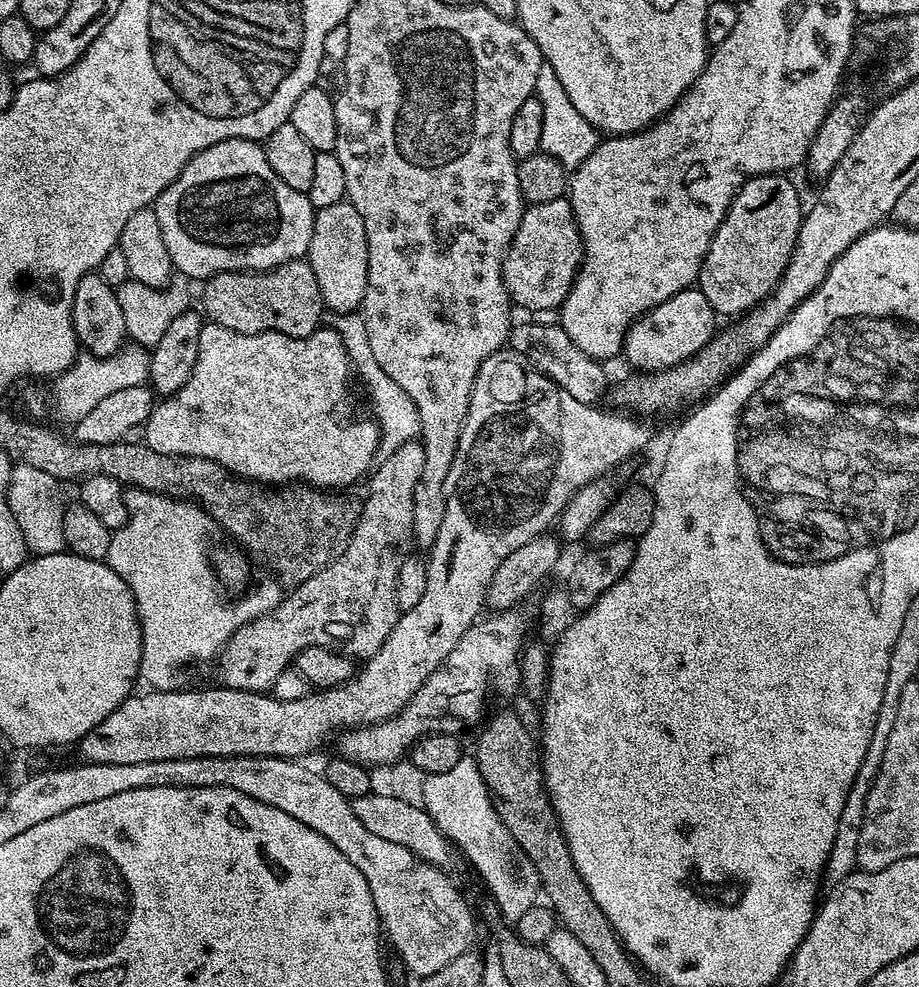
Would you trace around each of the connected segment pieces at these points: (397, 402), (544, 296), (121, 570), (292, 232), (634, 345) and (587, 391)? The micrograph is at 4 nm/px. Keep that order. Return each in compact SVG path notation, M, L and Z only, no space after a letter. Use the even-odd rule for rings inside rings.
M359 311L335 313L331 319L333 320L330 320L330 327L338 333L346 346L349 364L352 365L355 375L357 377L360 375L360 380L364 383L365 390L368 391L368 400L372 403L373 413L371 412L371 415L380 426L380 452L391 454L407 440L419 437L418 410L410 394L406 394L406 390L402 390L402 386L398 386L398 382L394 382L394 378L390 378L390 374L386 374L386 370L378 366L378 362L374 362L374 354L370 351L370 338L366 338L363 315Z
M571 199L528 204L504 256L504 284L513 305L520 307L521 304L532 312L559 309L576 281L583 258L584 239L576 225Z
M138 487L125 491L124 501L128 507L128 521L114 532L114 567L131 590L136 603L136 613L140 616L142 658L139 679L145 680L149 689L171 692L183 685L180 683L184 680L184 667L187 664L200 664L211 656L212 659L219 657L224 643L240 627L280 605L282 588L271 578L262 581L249 596L244 596L241 600L227 600L220 593L222 585L217 569L210 556L207 556L208 548L204 543L208 540L210 519L199 503L144 491Z
M223 140L218 142L214 146L210 146L206 150L198 152L196 156L188 163L182 170L182 174L178 174L178 178L174 182L170 182L170 186L166 186L166 190L162 190L162 194L156 199L154 205L154 211L158 214L158 226L162 226L162 238L166 242L166 250L170 250L170 258L172 259L173 269L177 273L180 272L184 276L193 276L197 282L203 282L208 279L209 276L217 276L220 272L268 272L271 268L277 268L282 266L286 262L291 260L298 260L308 255L308 247L310 246L311 234L314 230L315 216L317 209L313 208L308 193L299 192L298 190L290 190L290 186L286 186L286 182L282 182L282 178L278 178L278 174L274 174L274 170L270 170L270 162L266 162L266 154L263 147L255 140Z
M699 287L682 290L645 312L628 327L624 335L623 359L628 359L640 374L661 372L678 366L712 341L718 331L716 320L717 312L712 309L710 302L706 302L706 294L702 294Z
M517 323L509 332L508 344L517 355L524 357L533 368L538 369L540 373L554 381L560 389L573 395L575 399L583 404L591 405L599 401L597 399L606 386L606 374L603 370L605 367L599 361L583 354L582 350L579 350L578 346L571 341L564 328L557 323Z

